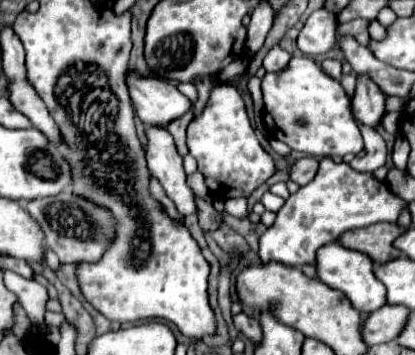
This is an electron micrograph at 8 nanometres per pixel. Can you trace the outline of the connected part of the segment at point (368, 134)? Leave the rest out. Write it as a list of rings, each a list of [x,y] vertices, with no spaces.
[[[360,126],[360,130],[364,138],[366,156],[354,156],[350,166],[358,172],[374,172],[386,162],[386,144],[384,144],[384,138],[376,130],[370,130],[366,126]]]

